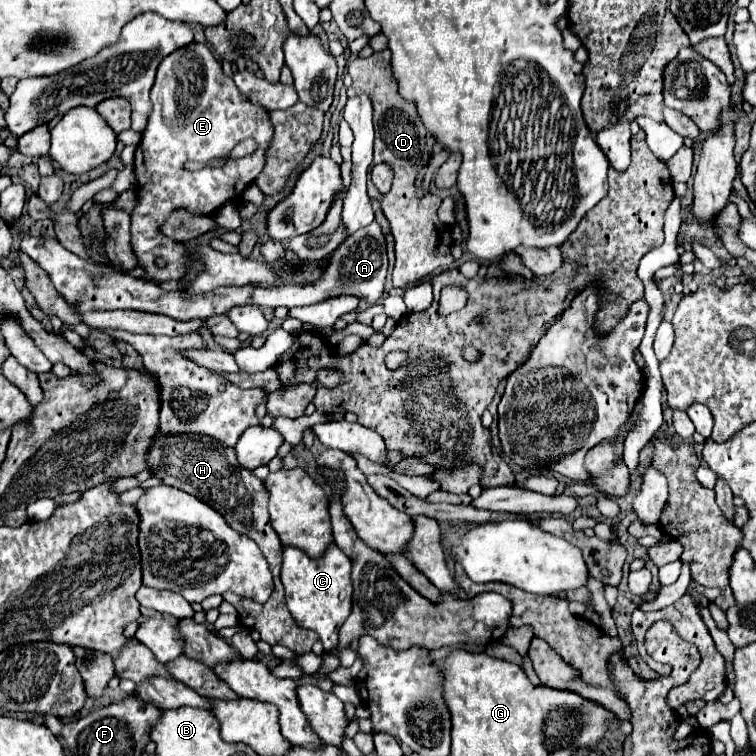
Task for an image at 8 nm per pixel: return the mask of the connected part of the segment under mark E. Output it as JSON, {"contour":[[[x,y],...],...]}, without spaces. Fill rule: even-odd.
{"contour":[[[192,42],[162,60],[162,64],[158,66],[156,82],[152,86],[152,104],[154,104],[154,110],[148,118],[146,130],[142,132],[142,140],[140,140],[140,144],[136,148],[136,156],[134,156],[136,206],[130,212],[130,218],[132,218],[130,244],[138,258],[138,266],[146,270],[144,280],[148,280],[152,284],[162,284],[166,280],[184,278],[188,272],[186,262],[190,258],[190,252],[184,246],[184,242],[172,240],[162,232],[162,226],[164,226],[168,214],[172,210],[182,208],[190,214],[210,216],[228,202],[242,202],[240,196],[242,196],[244,188],[248,188],[248,184],[252,184],[256,180],[256,176],[264,170],[264,156],[266,156],[268,144],[272,142],[274,128],[272,128],[268,110],[252,104],[244,94],[240,94],[234,80],[224,76],[222,66],[214,58],[212,50],[206,44],[198,44],[198,42]],[[244,138],[254,138],[258,142],[258,150],[246,158],[228,158],[232,148]],[[214,160],[224,160],[224,164],[212,166],[210,162],[214,162]],[[186,162],[200,162],[202,168],[188,172],[188,170],[184,170]],[[156,258],[164,258],[168,266],[156,268]]]}

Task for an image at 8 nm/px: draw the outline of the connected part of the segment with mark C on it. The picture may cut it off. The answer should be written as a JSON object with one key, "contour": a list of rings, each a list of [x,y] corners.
{"contour":[[[334,544],[318,560],[310,560],[298,548],[284,548],[282,584],[286,590],[286,606],[300,628],[312,630],[320,636],[324,650],[338,646],[338,630],[352,612],[350,566],[350,558]]]}

